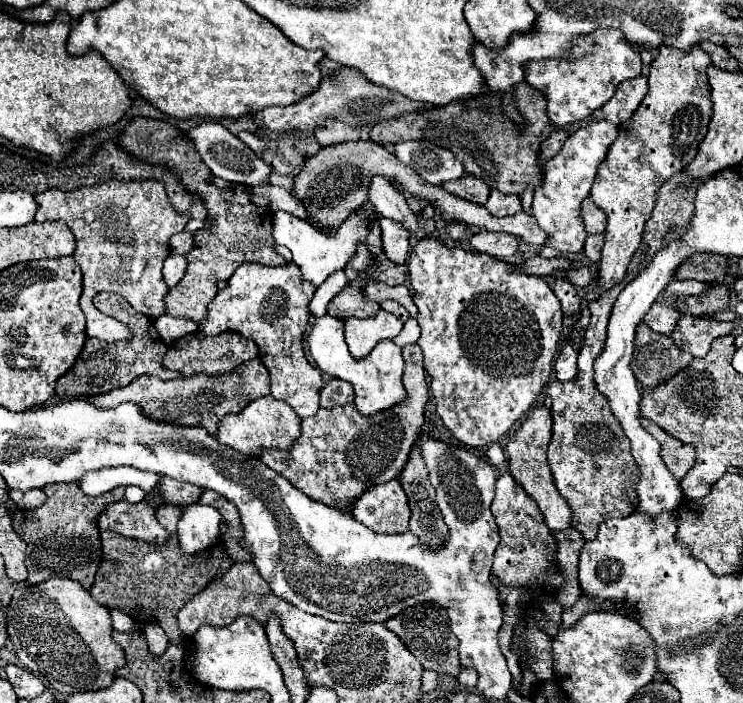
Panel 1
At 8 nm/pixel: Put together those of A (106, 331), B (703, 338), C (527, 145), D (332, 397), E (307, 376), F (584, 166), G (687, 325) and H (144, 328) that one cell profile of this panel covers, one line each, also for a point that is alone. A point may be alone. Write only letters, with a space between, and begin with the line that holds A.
A
B G
C
D
E
F
H

